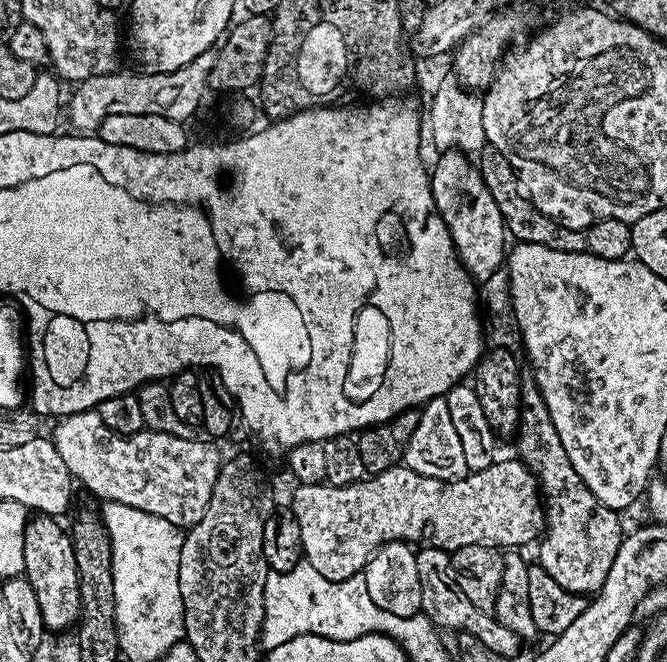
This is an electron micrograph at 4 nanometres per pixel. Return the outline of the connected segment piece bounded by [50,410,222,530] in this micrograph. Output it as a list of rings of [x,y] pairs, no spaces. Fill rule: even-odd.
[[[95,410],[70,414],[55,424],[50,439],[62,462],[66,462],[66,470],[73,481],[81,480],[100,502],[125,504],[146,510],[146,514],[158,514],[158,518],[166,518],[166,522],[181,530],[202,522],[222,463],[219,450],[207,444],[212,442],[151,430],[123,436],[110,430]]]

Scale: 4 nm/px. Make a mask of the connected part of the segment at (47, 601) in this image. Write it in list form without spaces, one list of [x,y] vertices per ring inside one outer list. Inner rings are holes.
[[[36,514],[29,519],[24,531],[23,575],[33,587],[42,610],[42,622],[52,634],[60,634],[63,628],[71,629],[80,618],[80,595],[78,594],[78,562],[74,562],[74,546],[69,529],[60,525],[55,516]]]

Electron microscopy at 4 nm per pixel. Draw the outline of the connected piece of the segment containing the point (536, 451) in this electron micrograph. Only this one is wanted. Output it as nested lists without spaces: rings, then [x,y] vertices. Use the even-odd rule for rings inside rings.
[[[532,374],[525,375],[520,385],[519,432],[523,463],[538,470],[538,483],[546,497],[538,562],[558,586],[571,592],[595,594],[606,582],[606,574],[610,574],[610,566],[618,554],[621,517],[598,502],[586,482],[578,478],[578,470],[570,466],[570,458],[566,458],[566,450],[562,450],[562,438],[558,438],[558,430],[554,430],[550,410]]]

